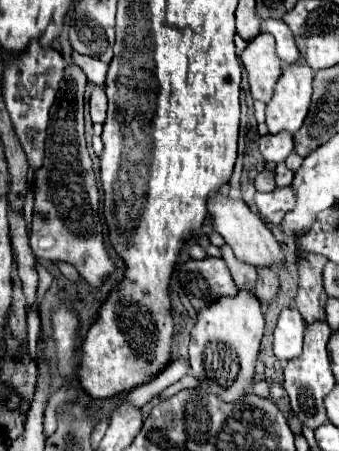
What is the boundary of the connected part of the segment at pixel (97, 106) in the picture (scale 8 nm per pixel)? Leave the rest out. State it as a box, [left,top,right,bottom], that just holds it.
[90,85,106,123]

